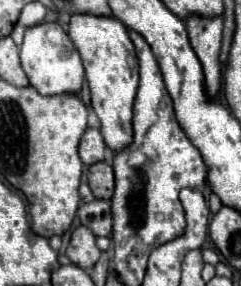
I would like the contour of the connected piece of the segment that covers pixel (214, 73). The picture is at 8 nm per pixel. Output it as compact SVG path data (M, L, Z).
M189 16L185 20L191 48L195 50L203 74L205 74L205 92L213 98L221 88L221 64L219 64L219 50L221 50L221 18L199 18Z

